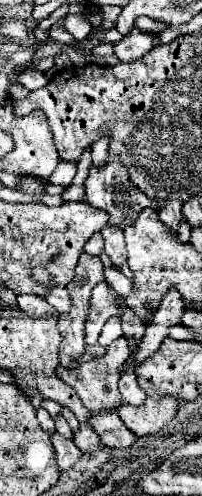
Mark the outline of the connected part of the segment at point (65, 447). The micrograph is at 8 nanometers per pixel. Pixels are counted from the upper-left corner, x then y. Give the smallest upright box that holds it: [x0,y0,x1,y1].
[50,431,82,471]

